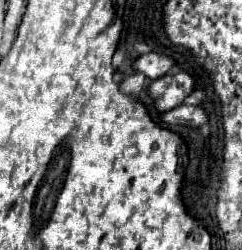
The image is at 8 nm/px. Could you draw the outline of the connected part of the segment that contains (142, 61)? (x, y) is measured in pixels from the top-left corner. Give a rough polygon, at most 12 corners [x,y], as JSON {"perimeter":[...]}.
{"perimeter":[[147,53],[131,67],[147,79],[159,79],[173,67],[167,55]]}

